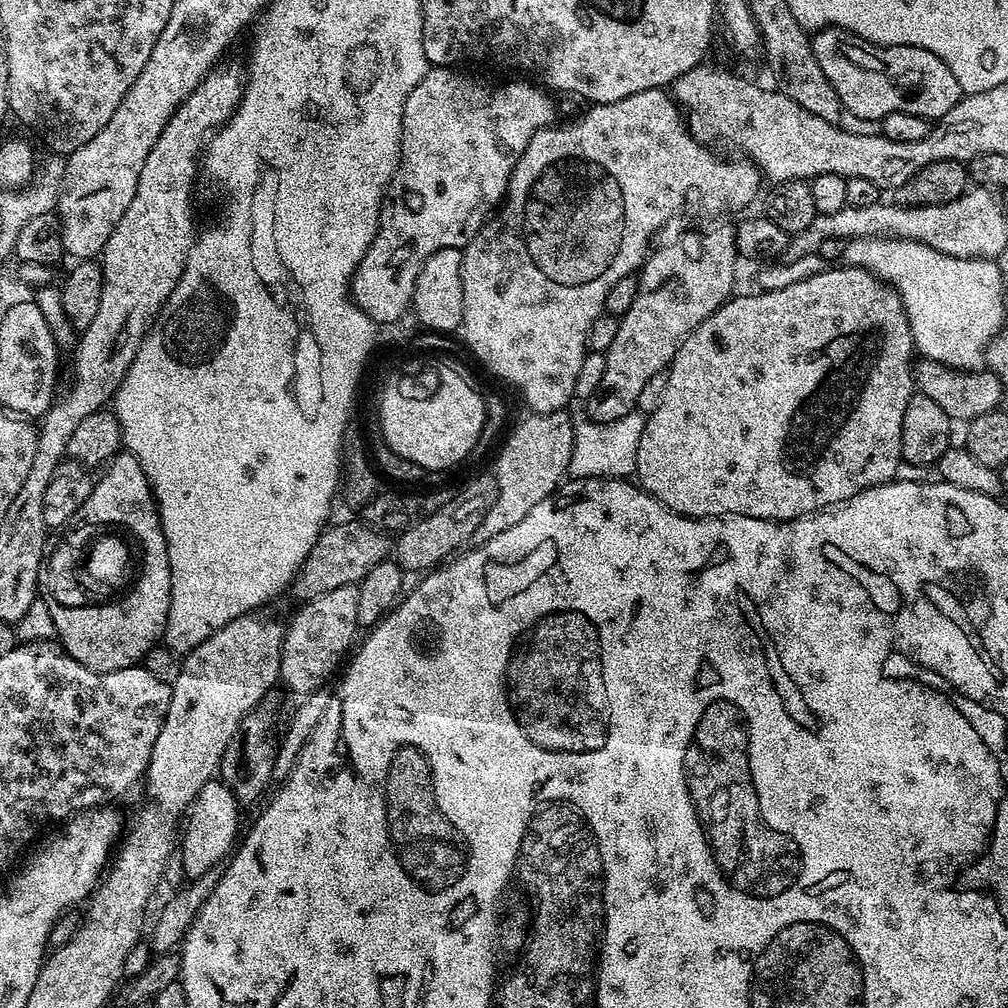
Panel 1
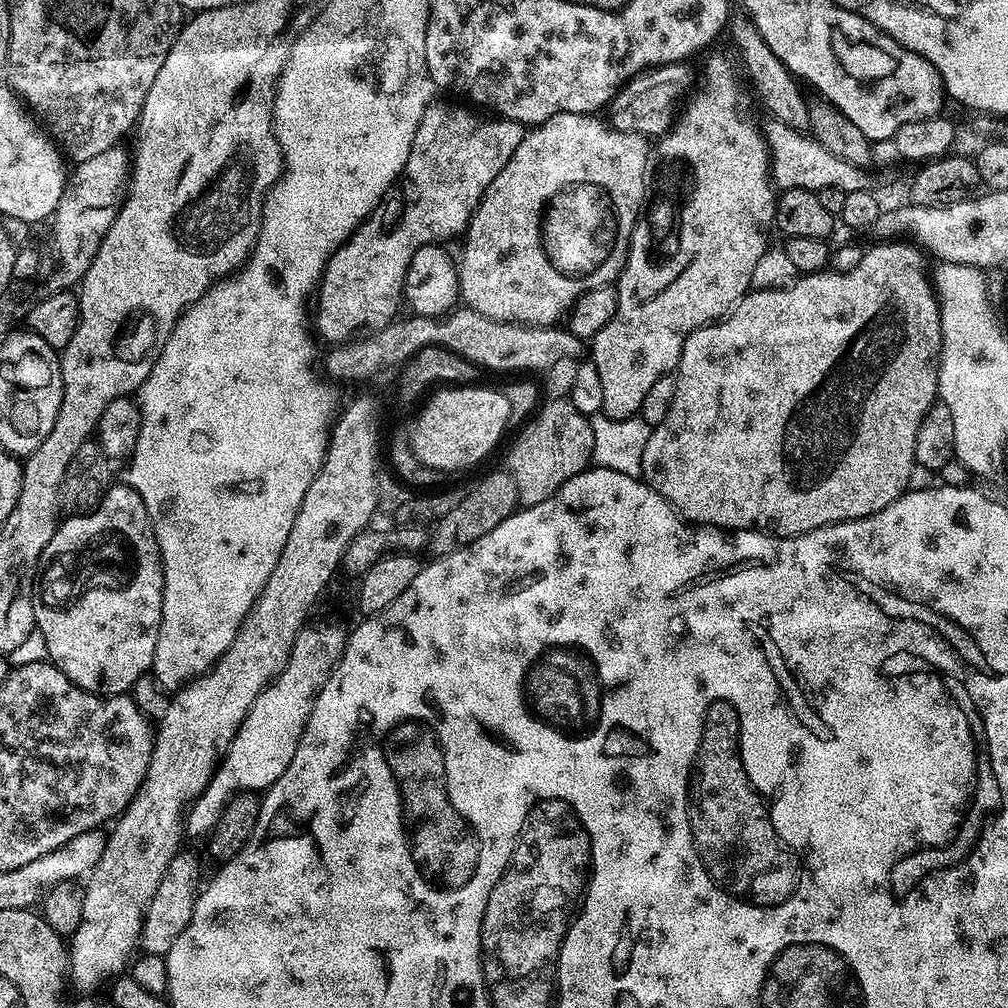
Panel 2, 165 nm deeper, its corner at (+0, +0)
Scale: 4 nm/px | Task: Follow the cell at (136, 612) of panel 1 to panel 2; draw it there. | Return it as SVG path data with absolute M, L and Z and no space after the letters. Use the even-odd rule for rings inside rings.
M120 482L109 488L99 504L87 513L88 528L99 527L112 529L118 527L126 531L134 541L136 569L134 578L126 586L111 592L95 591L87 596L80 596L67 606L57 606L53 612L41 610L36 616L35 631L46 638L48 660L56 665L70 682L77 684L82 690L92 692L95 696L123 696L131 693L132 687L140 676L149 675L154 662L154 650L158 646L158 630L162 618L162 598L164 597L164 568L160 565L160 547L156 535L152 533L152 523L148 520L146 506L140 495Z

